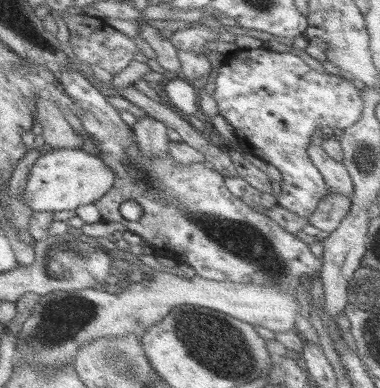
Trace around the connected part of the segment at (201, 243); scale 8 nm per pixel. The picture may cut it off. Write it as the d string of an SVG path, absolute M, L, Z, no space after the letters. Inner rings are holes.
M71 63L58 74L63 92L76 102L77 119L92 143L99 150L99 158L114 172L112 187L100 196L93 204L96 206L101 221L119 222L141 240L149 242L153 256L164 256L177 264L190 266L195 274L204 280L229 283L273 284L279 290L301 297L305 309L310 308L310 295L313 275L320 275L321 261L309 251L308 244L301 237L285 232L275 222L269 220L263 213L259 213L245 205L234 195L231 195L225 184L224 176L213 169L206 168L203 163L189 163L177 165L172 158L147 158L140 153L135 144L133 131L121 121L115 110L91 83L78 71L77 66ZM125 200L133 200L141 206L143 214L137 221L127 221L119 215L118 205Z

